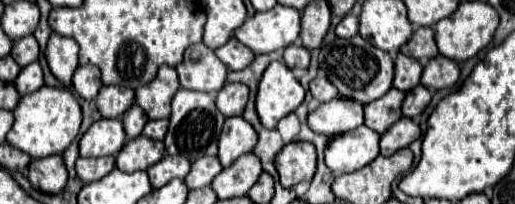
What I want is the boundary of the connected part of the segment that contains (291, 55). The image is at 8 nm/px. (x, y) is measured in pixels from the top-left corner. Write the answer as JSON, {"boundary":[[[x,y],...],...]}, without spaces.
{"boundary":[[[291,44],[285,54],[285,64],[291,68],[291,70],[307,70],[309,68],[309,62],[311,62],[311,56],[309,56],[309,50],[305,50],[303,46],[299,44]]]}

